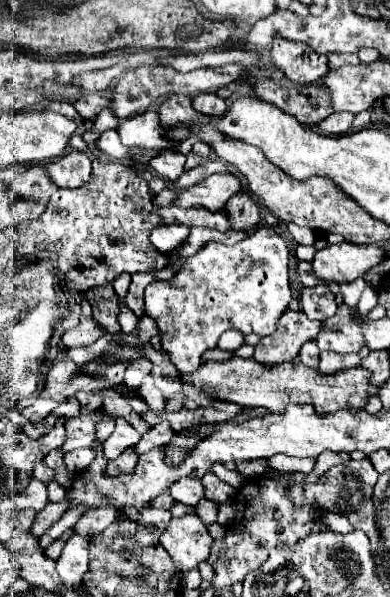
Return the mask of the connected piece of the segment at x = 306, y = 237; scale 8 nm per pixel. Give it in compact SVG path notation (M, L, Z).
M290 223L288 225L288 231L296 239L296 243L300 243L300 245L314 245L314 241L316 241L314 231L310 231L308 227L298 227L298 225Z

